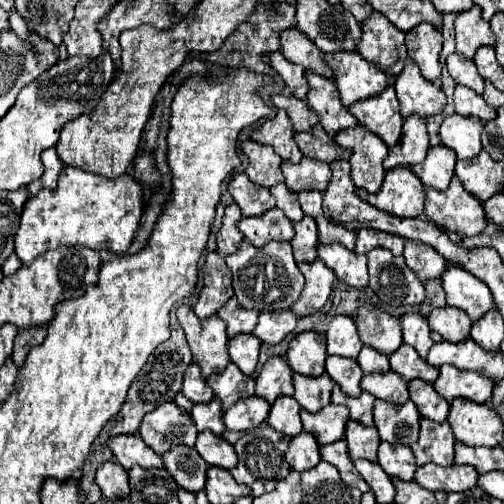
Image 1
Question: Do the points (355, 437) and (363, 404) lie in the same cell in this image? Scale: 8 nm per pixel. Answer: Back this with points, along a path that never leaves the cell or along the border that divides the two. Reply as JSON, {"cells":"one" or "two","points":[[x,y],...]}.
{"cells":"two","points":[[350,419],[355,422],[360,422],[360,425],[363,426],[374,426]]}

